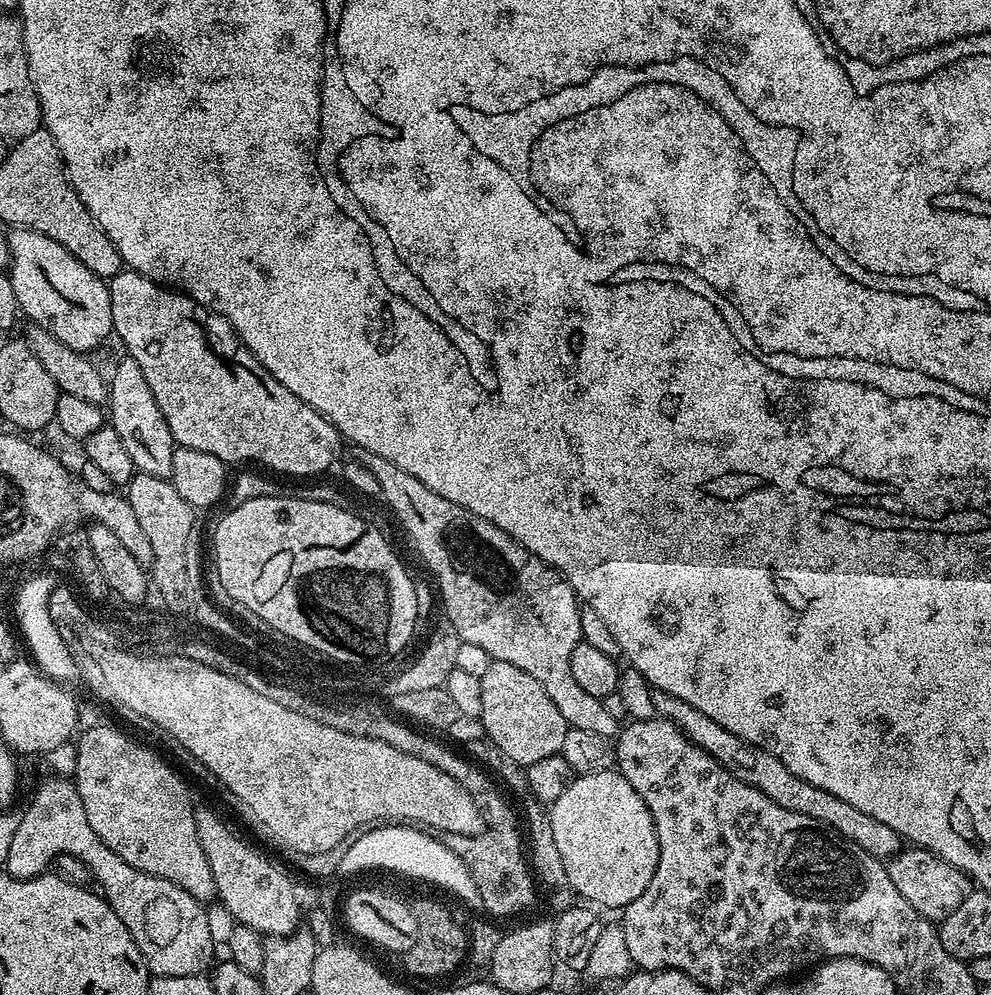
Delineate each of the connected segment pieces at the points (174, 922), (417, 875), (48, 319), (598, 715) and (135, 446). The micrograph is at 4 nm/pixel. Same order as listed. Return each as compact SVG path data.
M49 775L47 779L37 786L36 793L33 794L32 801L24 812L24 817L17 822L16 829L8 840L8 853L4 856L5 865L3 864L8 875L23 880L39 876L41 872L49 871L51 864L48 863L51 862L52 856L53 860L61 856L73 856L82 862L90 876L96 879L98 884L96 886L104 899L114 910L114 914L122 918L122 926L130 930L130 938L134 938L152 976L205 975L214 964L213 942L210 938L205 905L190 894L186 894L186 890L182 890L174 882L166 878L158 878L154 874L146 874L130 866L130 862L126 862L118 854L114 854L114 850L110 850L110 846L106 846L102 838L94 834L94 826L90 826L90 821L86 818L86 810L82 806L82 798L78 794L75 783L63 776Z
M382 824L367 829L360 838L355 837L343 858L343 873L354 874L368 870L388 870L422 882L428 882L456 894L468 905L482 906L477 883L469 868L444 842L423 829L406 824Z
M29 228L7 233L8 266L6 275L13 284L14 298L21 313L32 319L35 327L46 330L58 342L81 354L92 351L107 336L113 335L108 285L100 280L66 246Z
M371 454L363 457L365 468L378 478L378 486L382 500L392 507L394 515L400 519L402 527L408 531L414 547L420 551L422 559L428 563L430 571L436 575L440 583L440 596L444 599L444 612L447 623L454 626L461 640L479 646L490 654L493 660L510 662L518 666L518 670L526 670L530 678L534 678L546 690L546 695L553 700L554 706L566 718L569 728L590 730L594 734L615 737L618 722L606 714L606 706L602 700L594 698L594 694L586 694L578 682L574 682L574 674L570 671L570 654L574 654L574 646L581 644L580 610L581 603L576 599L576 591L564 581L561 572L551 568L542 558L530 554L510 534L498 530L494 522L486 522L486 518L478 518L478 514L470 514L462 506L450 502L450 498L442 498L442 494L434 494L414 474L406 474L402 466L394 466L394 462L386 462L386 458Z
M129 355L116 364L112 376L108 380L108 402L106 416L110 426L118 430L118 438L126 446L130 454L130 462L134 462L137 472L154 474L154 478L169 479L174 466L174 450L177 442L170 434L170 426L166 426L166 418L162 418L162 410L158 410L158 402L154 402L154 394L142 374L138 362Z

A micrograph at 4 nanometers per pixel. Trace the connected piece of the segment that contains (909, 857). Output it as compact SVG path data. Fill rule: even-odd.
M905 847L887 861L886 867L890 882L894 882L898 894L902 894L902 898L906 898L906 902L910 902L910 906L922 914L922 918L933 922L946 919L974 891L974 885L966 872L924 848Z

